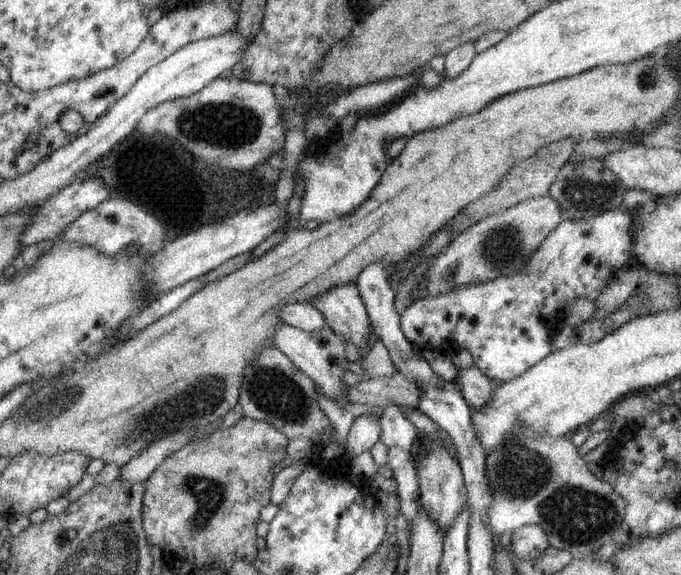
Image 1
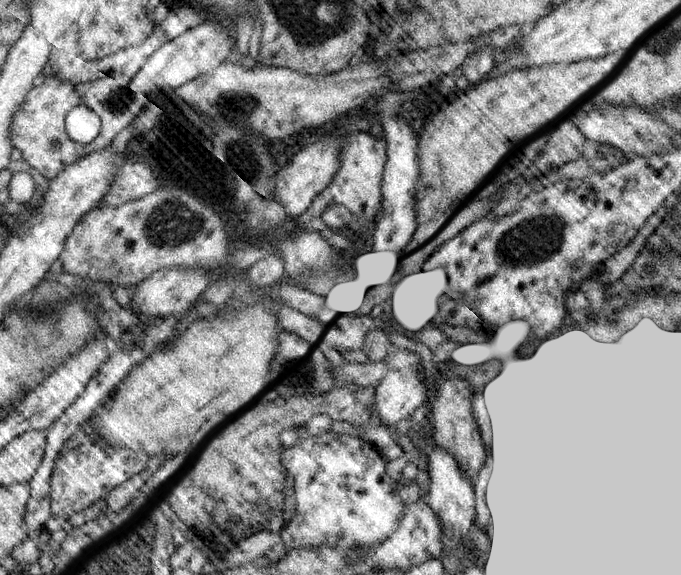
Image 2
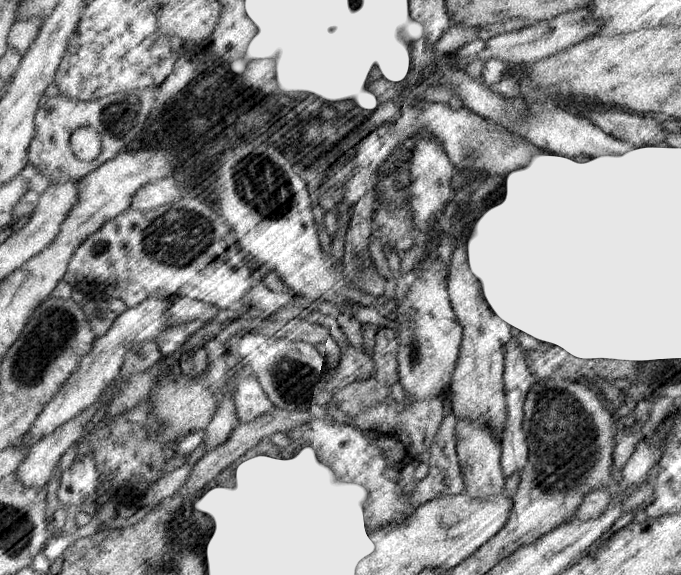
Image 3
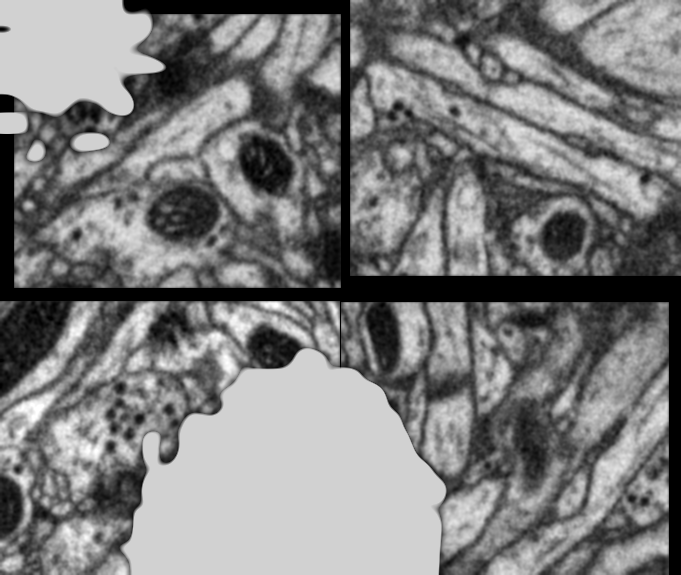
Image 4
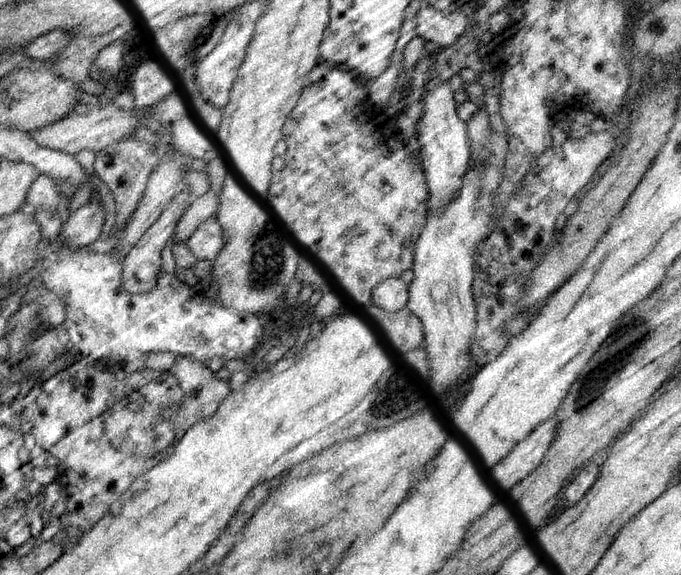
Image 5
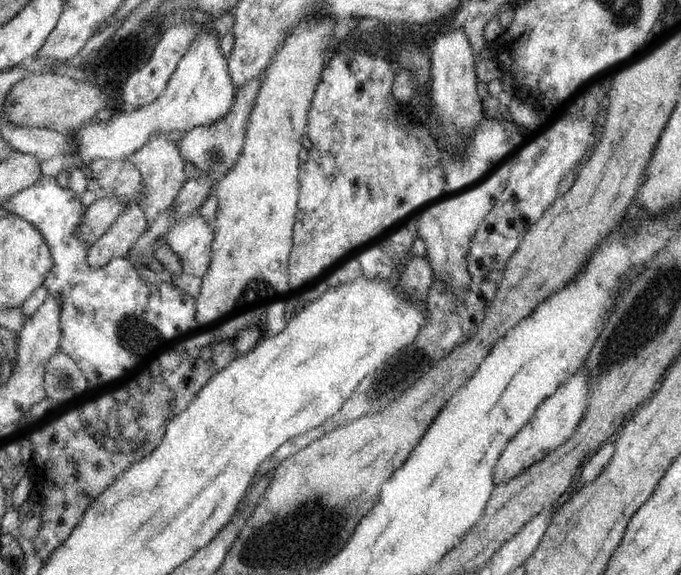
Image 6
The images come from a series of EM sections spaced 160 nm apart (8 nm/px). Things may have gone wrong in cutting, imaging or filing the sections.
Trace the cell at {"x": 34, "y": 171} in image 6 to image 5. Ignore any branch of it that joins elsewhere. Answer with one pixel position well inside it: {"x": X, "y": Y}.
{"x": 9, "y": 189}

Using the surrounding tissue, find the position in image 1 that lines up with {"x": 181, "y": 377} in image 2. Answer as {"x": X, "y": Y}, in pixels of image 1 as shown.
{"x": 141, "y": 375}

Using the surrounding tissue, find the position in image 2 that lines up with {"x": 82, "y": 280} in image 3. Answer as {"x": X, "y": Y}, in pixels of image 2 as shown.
{"x": 78, "y": 260}

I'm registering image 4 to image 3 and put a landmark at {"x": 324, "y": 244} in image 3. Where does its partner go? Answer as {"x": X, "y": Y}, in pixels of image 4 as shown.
{"x": 327, "y": 228}

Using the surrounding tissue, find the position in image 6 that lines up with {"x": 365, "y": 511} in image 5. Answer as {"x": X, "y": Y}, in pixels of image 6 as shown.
{"x": 351, "y": 512}

